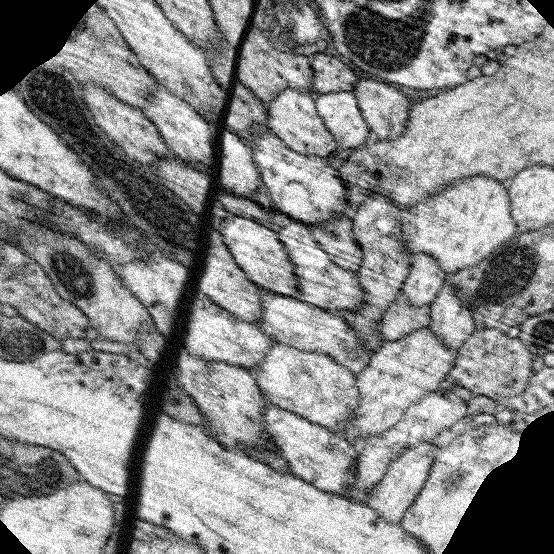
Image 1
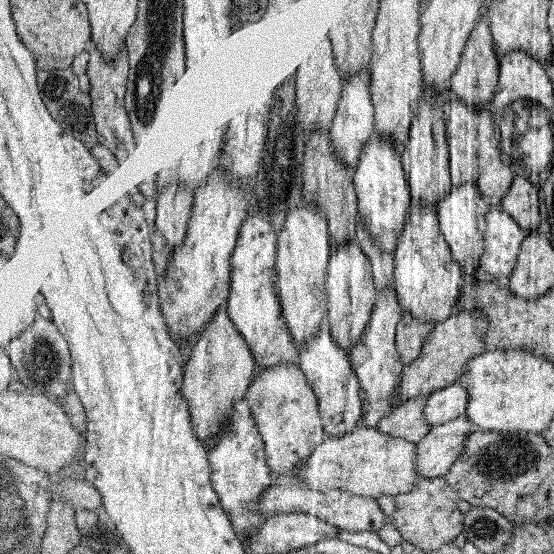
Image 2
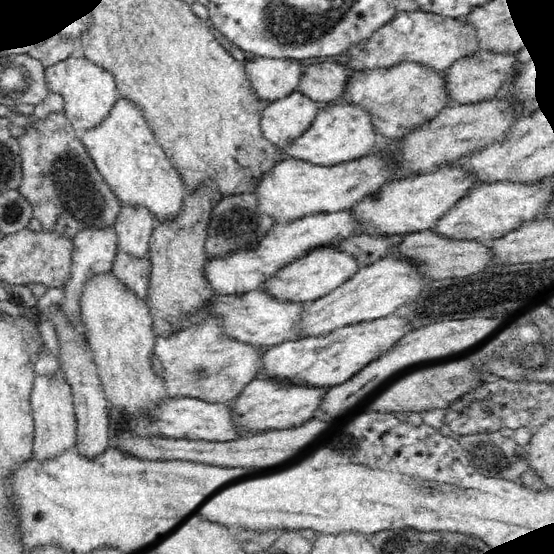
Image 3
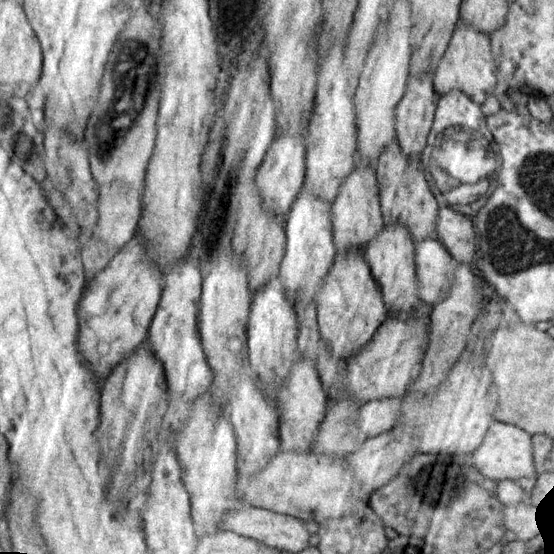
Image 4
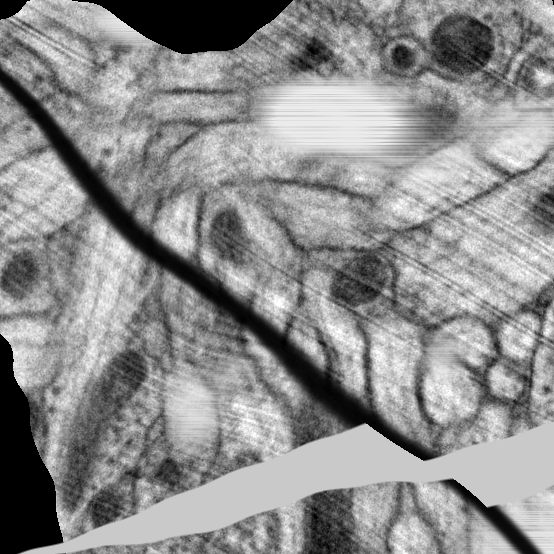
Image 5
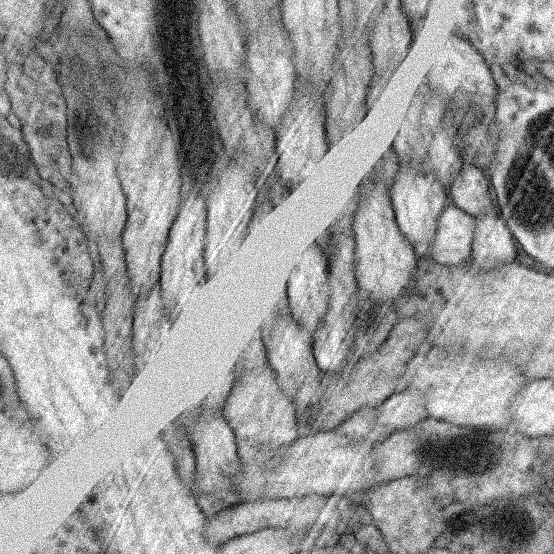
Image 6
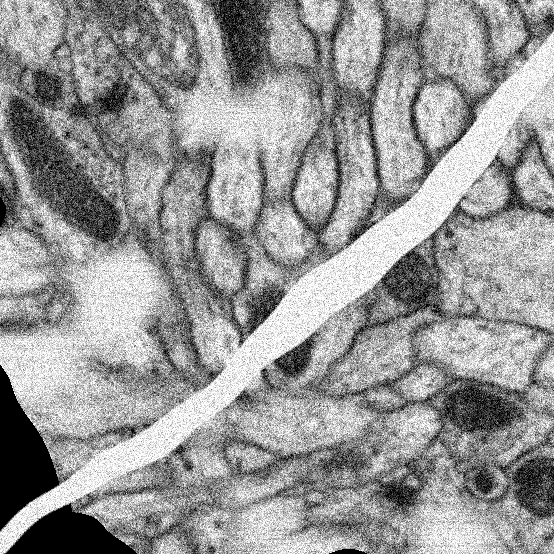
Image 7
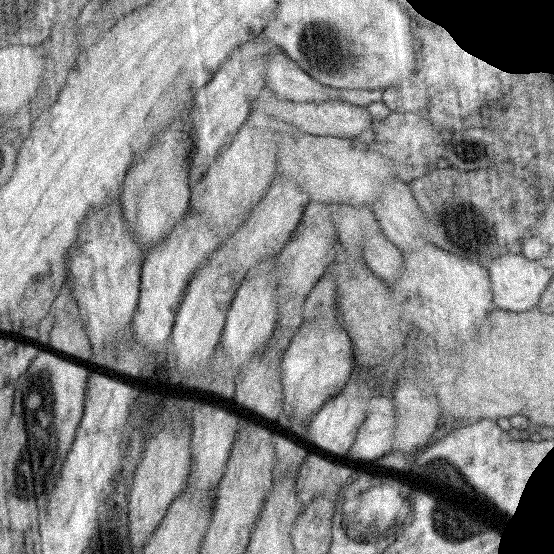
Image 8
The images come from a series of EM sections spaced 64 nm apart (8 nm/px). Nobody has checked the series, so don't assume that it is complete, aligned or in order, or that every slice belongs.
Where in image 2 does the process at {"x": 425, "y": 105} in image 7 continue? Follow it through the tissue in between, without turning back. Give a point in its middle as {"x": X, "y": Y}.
{"x": 463, "y": 218}

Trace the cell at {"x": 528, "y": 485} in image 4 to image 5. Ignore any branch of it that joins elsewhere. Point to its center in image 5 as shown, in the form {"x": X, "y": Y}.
{"x": 518, "y": 148}

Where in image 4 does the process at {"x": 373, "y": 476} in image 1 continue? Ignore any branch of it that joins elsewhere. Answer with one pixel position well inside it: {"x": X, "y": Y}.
{"x": 288, "y": 533}

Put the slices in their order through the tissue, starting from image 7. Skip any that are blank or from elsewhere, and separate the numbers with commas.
7, 5, 3, 6, 1, 2, 8, 4

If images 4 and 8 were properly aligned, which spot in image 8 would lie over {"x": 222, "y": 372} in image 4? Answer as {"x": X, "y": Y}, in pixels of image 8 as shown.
{"x": 226, "y": 250}

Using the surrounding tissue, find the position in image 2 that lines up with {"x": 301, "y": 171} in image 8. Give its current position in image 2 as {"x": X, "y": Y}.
{"x": 344, "y": 451}

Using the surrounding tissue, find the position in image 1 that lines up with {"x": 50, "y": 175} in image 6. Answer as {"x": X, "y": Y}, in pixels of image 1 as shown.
{"x": 62, "y": 332}

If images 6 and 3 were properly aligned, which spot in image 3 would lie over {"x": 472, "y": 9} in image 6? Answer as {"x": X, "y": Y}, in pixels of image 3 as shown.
{"x": 480, "y": 1}

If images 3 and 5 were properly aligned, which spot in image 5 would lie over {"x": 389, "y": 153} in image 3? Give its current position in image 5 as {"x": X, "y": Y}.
{"x": 421, "y": 436}

